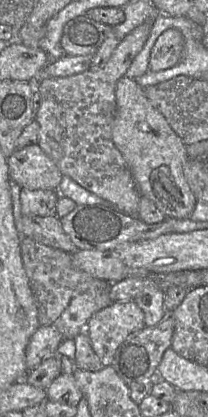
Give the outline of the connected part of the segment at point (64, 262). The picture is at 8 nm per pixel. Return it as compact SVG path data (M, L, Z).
M26 237L22 238L21 241L21 257L36 302L40 326L51 326L68 307L70 301L82 293L94 294L98 309L106 308L112 304L109 298L111 283L77 269L72 263L71 254L68 252Z

